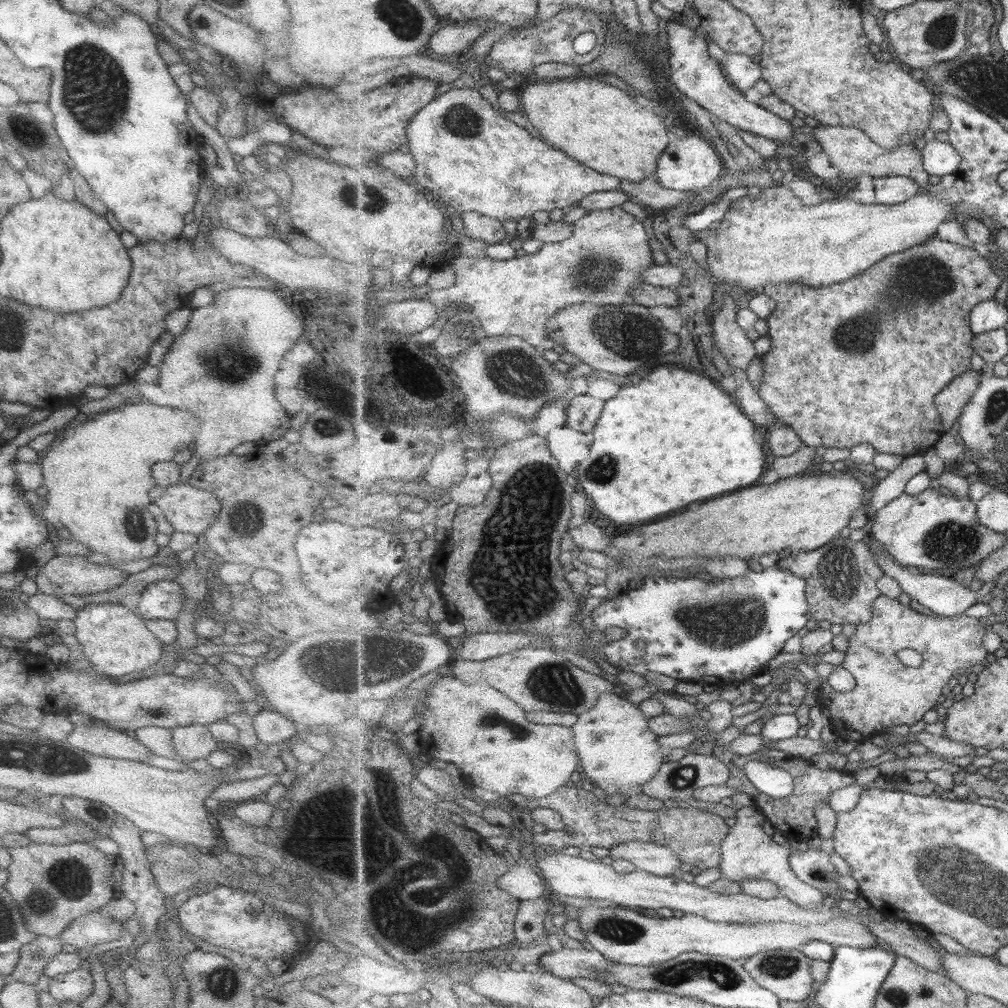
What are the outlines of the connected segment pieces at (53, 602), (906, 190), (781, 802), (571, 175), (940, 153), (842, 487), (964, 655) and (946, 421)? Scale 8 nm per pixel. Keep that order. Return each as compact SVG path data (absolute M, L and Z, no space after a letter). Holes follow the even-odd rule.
M33 594L27 597L26 606L37 614L43 624L50 626L60 620L73 621L76 616L76 610L71 608L70 604L66 604L54 595Z
M891 176L875 178L877 203L897 205L905 203L921 191L919 183L911 177Z
M788 757L779 763L794 776L794 793L787 798L773 798L764 795L759 789L753 788L751 798L753 803L760 807L766 818L771 822L776 830L782 831L787 839L797 839L799 841L809 841L817 833L817 818L815 818L815 808L819 802L831 804L832 794L841 788L851 786L857 782L855 774L838 770L821 770L817 768L811 759L801 757Z
M465 88L439 95L419 111L407 130L408 148L415 158L417 170L414 176L418 183L437 202L450 205L460 212L475 211L485 217L518 221L521 218L534 220L540 211L573 206L596 192L619 191L622 179L599 174L581 162L573 160L565 152L549 148L545 142L533 138L525 128L511 119L501 116L479 92Z
M931 140L922 151L925 170L931 175L947 176L956 174L962 161L962 156L951 143Z
M830 472L830 473L822 473L822 474L821 474L821 475L817 475L817 476L816 476L816 477L809 477L809 476L808 476L808 475L807 475L807 476L805 476L805 475L802 475L802 474L801 474L801 475L796 475L796 476L795 476L795 477L791 477L791 478L785 478L785 479L779 479L779 480L778 480L778 481L777 481L777 482L776 482L776 483L771 483L771 484L768 484L768 485L763 485L763 484L759 484L759 486L755 486L755 488L747 488L747 490L741 490L741 492L737 492L737 494L731 494L731 496L723 496L723 498L717 498L717 500L711 500L711 502L707 502L707 504L703 504L703 506L701 506L701 508L699 508L699 510L689 510L689 512L685 512L685 514L681 514L681 516L675 516L675 518L669 518L669 520L663 520L663 522L657 522L657 524L649 524L649 526L643 526L643 528L637 528L637 530L635 530L635 529L631 529L631 530L630 530L630 531L627 531L627 532L624 532L624 534L623 534L623 533L621 533L621 534L619 534L619 536L617 536L617 535L615 535L615 536L614 536L614 538L613 538L613 539L612 539L612 541L611 541L611 544L610 544L610 545L609 545L609 546L608 546L608 550L605 550L605 551L604 551L604 552L605 552L605 554L607 554L607 555L609 555L609 557L611 557L611 558L613 558L613 559L615 559L615 561L617 561L617 564L615 564L615 569L613 569L613 570L610 570L610 572L611 572L611 573L612 573L612 572L614 572L614 570L616 570L616 568L617 568L617 567L625 567L625 569L627 569L627 570L629 570L629 571L630 571L630 572L632 572L632 573L633 573L633 574L634 574L634 575L635 575L635 576L636 576L636 577L641 577L641 578L643 578L643 579L644 579L644 575L643 575L643 574L645 574L645 571L649 571L649 573L646 573L646 574L647 574L647 575L646 575L646 577L647 577L647 576L649 576L649 577L651 577L651 576L655 576L655 574L654 574L654 573L651 573L651 571L655 571L655 570L656 570L656 571L657 571L657 574L656 574L656 575L659 575L659 574L660 574L660 573L661 573L661 572L675 572L675 570L685 570L685 568L691 568L691 566L699 566L699 564L701 564L701 562L705 562L705 558L725 558L725 556L735 556L735 558L743 558L743 560L749 560L749 558L757 558L757 559L759 559L759 558L761 558L761 556L763 556L763 554L767 554L767 553L778 553L778 552L781 552L781 550L785 550L785 548L789 548L789 549L791 549L791 551L795 551L795 550L796 550L796 551L804 551L804 552L812 552L812 551L813 551L813 550L818 550L818 549L819 549L819 548L822 548L822 547L823 547L823 546L826 546L826 545L827 545L827 544L829 544L829 542L832 542L832 541L834 541L834 538L835 538L835 537L839 537L839 532L841 532L841 530L843 530L843 528L845 528L845 526L849 526L849 524L850 524L850 522L851 522L851 517L853 517L853 516L854 516L854 512L855 512L855 511L856 511L856 510L859 510L859 509L861 509L861 508L863 508L863 507L862 507L862 505L863 505L863 502L865 502L865 489L863 489L863 487L862 487L862 486L861 486L861 482L859 482L859 480L857 480L857 475L851 475L851 474L847 474L847 473L844 473L844 472L839 472L839 473L836 473L836 474L834 474L834 472Z
M882 595L875 601L873 619L867 624L856 626L856 632L849 639L849 649L845 652L845 659L841 663L857 679L857 686L853 692L838 692L829 684L829 674L834 669L830 663L817 663L815 671L821 681L819 705L831 713L831 726L841 739L851 739L860 742L876 733L883 733L886 728L900 724L915 724L919 722L931 709L937 709L937 699L943 695L943 688L954 683L955 673L973 668L977 664L983 665L987 658L987 650L983 648L983 636L989 632L989 626L984 626L977 618L968 618L965 614L953 617L932 618L919 614L910 606L905 606L897 599ZM911 648L923 655L920 667L906 666L899 660L897 652Z
M971 369L955 378L935 397L934 403L942 420L944 433L956 428L964 406L979 390L981 375L983 373L980 370Z

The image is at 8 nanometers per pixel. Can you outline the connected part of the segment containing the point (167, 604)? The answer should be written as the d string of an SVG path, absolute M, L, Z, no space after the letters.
M155 580L147 584L140 594L134 613L141 620L175 621L179 617L179 611L183 611L184 598L181 597L181 588L174 580Z

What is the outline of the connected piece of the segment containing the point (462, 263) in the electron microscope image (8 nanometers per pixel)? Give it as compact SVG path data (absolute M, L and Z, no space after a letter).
M621 207L588 212L577 220L572 235L563 242L544 243L535 254L521 258L495 260L486 256L470 257L460 255L453 258L450 265L455 270L458 281L448 289L432 289L426 298L442 307L459 302L484 325L486 337L513 335L521 337L539 350L551 350L556 342L546 329L547 321L569 305L588 303L591 305L622 305L631 302L630 292L642 282L644 270L653 265L653 254L649 246L647 230L641 222L627 214Z

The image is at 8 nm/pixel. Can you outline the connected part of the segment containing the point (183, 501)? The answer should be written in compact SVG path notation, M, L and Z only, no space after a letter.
M186 482L166 486L165 491L154 504L161 509L163 516L174 531L188 532L194 535L204 533L217 518L221 509L220 501L211 491L193 488Z

